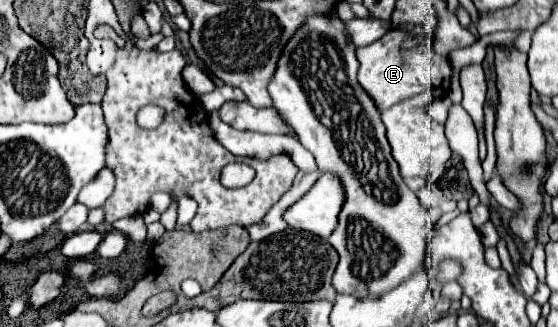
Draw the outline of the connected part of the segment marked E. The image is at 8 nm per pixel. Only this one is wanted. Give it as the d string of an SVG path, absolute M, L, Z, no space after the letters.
M390 30L390 32L386 32L386 36L376 40L374 44L364 46L364 48L356 48L356 56L360 62L358 82L372 96L372 100L378 104L380 110L386 110L388 106L402 102L404 98L424 92L430 86L442 88L442 94L446 94L450 88L452 66L450 66L448 58L438 56L432 50L432 46L422 46L422 48L414 48L410 52L402 52L400 44L404 38L406 38L406 32Z

